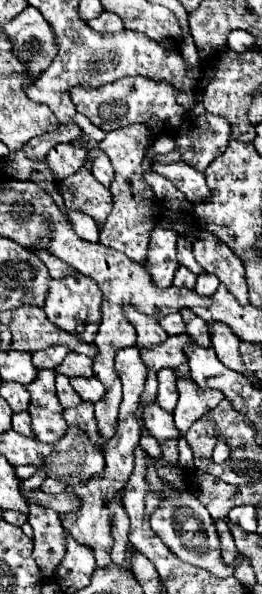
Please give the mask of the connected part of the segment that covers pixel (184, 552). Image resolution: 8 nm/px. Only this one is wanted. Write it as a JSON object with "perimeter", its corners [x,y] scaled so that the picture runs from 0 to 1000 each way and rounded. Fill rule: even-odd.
{"perimeter":[[[573,774],[573,785],[565,785],[565,811],[580,818],[580,825],[603,832],[603,842],[611,842],[611,852],[595,855],[595,862],[580,865],[573,872],[573,886],[588,889],[588,896],[603,899],[603,906],[695,943],[695,946],[718,946],[733,953],[756,953],[756,956],[779,956],[794,963],[817,963],[817,970],[893,970],[893,953],[870,953],[855,949],[847,936],[840,936],[840,902],[824,896],[824,886],[817,886],[817,875],[802,872],[802,865],[786,862],[786,855],[771,848],[756,848],[748,835],[725,832],[725,828],[679,828],[679,825],[656,825],[656,822],[634,822],[618,818],[618,808],[611,801],[595,798],[595,788]],[[748,872],[748,899],[725,896],[718,882],[725,875]]]}

